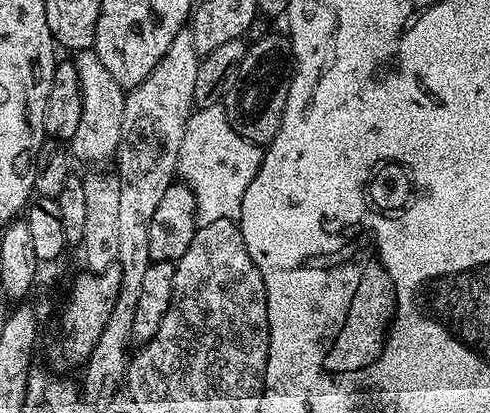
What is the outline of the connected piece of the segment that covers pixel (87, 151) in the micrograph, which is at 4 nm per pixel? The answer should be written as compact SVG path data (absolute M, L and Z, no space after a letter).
M94 49L80 50L74 55L75 75L79 81L79 99L81 100L81 116L77 120L77 132L69 140L69 150L83 162L107 162L110 163L115 156L115 149L119 146L121 136L121 120L125 116L126 93L117 80L113 80L113 75L105 69L105 64L95 55Z

